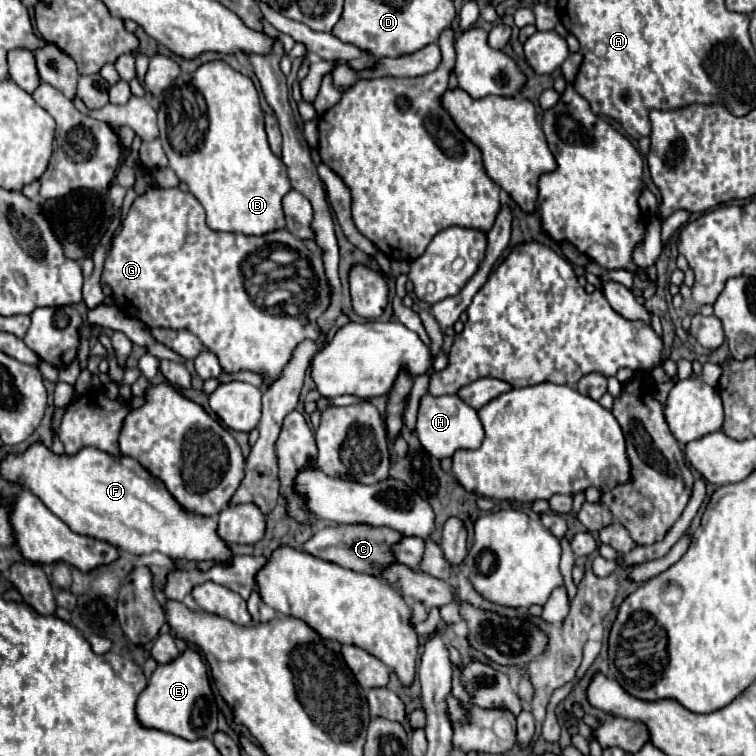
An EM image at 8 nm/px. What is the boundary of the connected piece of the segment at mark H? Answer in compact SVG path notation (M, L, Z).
M423 396L419 406L419 418L417 418L417 436L421 446L435 458L449 458L457 450L473 450L479 448L483 442L483 424L477 416L477 410L465 404L459 396Z

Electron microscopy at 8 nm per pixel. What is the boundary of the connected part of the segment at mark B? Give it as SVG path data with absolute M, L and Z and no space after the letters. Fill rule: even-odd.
M217 60L203 64L193 74L181 74L175 78L171 88L167 88L159 100L159 138L169 158L169 166L205 208L207 226L211 230L239 232L247 236L265 236L283 230L285 214L281 200L291 190L291 182L287 178L287 166L283 166L283 160L269 148L259 94L251 78L235 72L223 60Z

